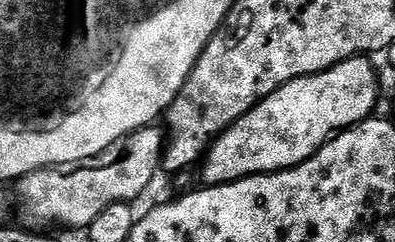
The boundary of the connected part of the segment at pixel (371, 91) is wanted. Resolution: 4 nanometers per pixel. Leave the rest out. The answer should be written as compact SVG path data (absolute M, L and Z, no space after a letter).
M354 55L316 75L297 77L269 98L260 99L253 110L222 131L208 147L201 163L202 182L216 187L248 175L286 171L313 158L339 132L372 118L379 103L379 75L371 62L370 58Z

